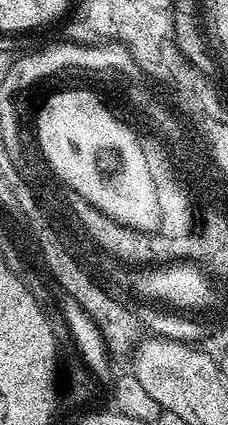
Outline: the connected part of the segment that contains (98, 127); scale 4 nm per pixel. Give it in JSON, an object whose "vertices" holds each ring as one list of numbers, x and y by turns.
{"vertices":[[67,89,64,91,57,91,55,95,46,96,44,102,41,104,42,112,38,115,38,147,42,150,42,159,44,163,52,165,52,169,57,169,60,172,60,177,65,177,68,180,68,185,78,187,82,190,82,195,87,195,88,204,97,214,107,215,114,223,119,223,122,227,131,227,132,230,138,231,137,233,154,233,157,232,158,226,164,223,163,217,154,203,154,186,148,185,149,175,146,175,145,159,142,159,142,153,136,145,132,145,131,130,124,129,124,118,121,121,114,123,111,114,106,111,105,107,101,105,101,101,97,99,95,92,78,91,79,89]]}

